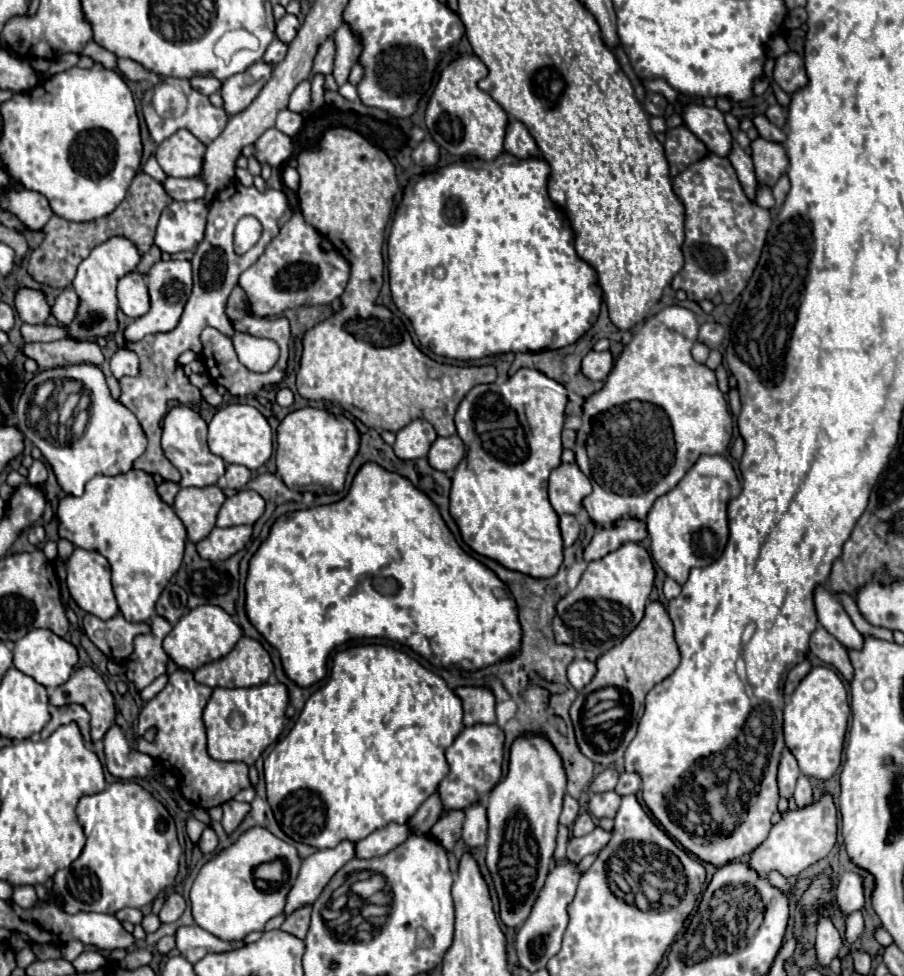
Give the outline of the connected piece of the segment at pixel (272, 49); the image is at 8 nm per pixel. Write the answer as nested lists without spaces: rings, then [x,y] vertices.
[[[274,38],[274,40],[272,40],[272,44],[268,46],[266,54],[264,54],[264,60],[266,60],[266,62],[270,62],[270,64],[278,64],[278,62],[284,58],[286,50],[288,50],[288,44],[284,44],[282,40]]]

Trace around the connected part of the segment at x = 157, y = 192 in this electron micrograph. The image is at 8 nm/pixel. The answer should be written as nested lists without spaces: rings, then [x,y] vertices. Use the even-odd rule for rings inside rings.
[[[140,172],[132,180],[132,184],[126,192],[126,198],[114,208],[114,212],[110,212],[102,218],[90,220],[90,222],[70,222],[60,216],[52,216],[52,220],[44,226],[44,232],[46,232],[44,242],[30,256],[28,272],[38,282],[44,282],[44,284],[56,286],[56,288],[64,288],[74,280],[78,264],[92,252],[92,248],[96,248],[98,244],[102,244],[104,240],[108,240],[112,236],[128,236],[144,254],[152,246],[158,218],[168,204],[172,204],[172,198],[164,190],[164,186],[160,182],[156,182],[152,176]]]

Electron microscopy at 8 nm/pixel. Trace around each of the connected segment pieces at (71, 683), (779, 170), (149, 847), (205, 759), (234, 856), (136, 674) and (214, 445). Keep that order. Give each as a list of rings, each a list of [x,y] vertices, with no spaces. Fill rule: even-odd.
[[[88,666],[74,670],[70,680],[50,690],[50,704],[80,704],[92,716],[92,742],[100,742],[116,722],[116,702],[106,682]]]
[[[762,136],[752,142],[752,160],[758,182],[766,186],[774,186],[778,178],[788,170],[788,156],[784,146]]]
[[[114,782],[100,794],[82,796],[76,814],[86,834],[86,846],[68,868],[58,870],[52,878],[52,892],[62,896],[64,912],[116,914],[128,906],[142,908],[174,884],[182,852],[174,820],[140,784]]]
[[[176,670],[168,676],[166,688],[154,696],[140,712],[140,724],[138,724],[138,750],[150,754],[154,760],[158,760],[170,774],[178,778],[178,788],[182,796],[196,808],[210,810],[214,806],[220,806],[228,800],[232,800],[240,790],[250,788],[250,776],[248,766],[244,762],[218,762],[212,760],[206,752],[206,732],[202,724],[202,710],[208,702],[208,696],[212,694],[212,688],[198,684],[188,670]],[[156,726],[156,742],[146,742],[144,732]]]
[[[262,826],[248,828],[232,846],[216,854],[214,860],[208,860],[200,868],[190,890],[192,916],[196,924],[224,942],[240,942],[244,940],[246,934],[264,930],[264,924],[284,910],[288,892],[294,886],[300,864],[302,858],[294,846],[286,844],[284,840],[280,840],[278,836],[274,836],[270,830]],[[272,860],[284,862],[286,880],[276,890],[260,890],[256,888],[254,882],[254,868]]]
[[[152,616],[148,634],[140,634],[134,640],[134,652],[126,660],[126,678],[134,684],[136,692],[144,690],[158,676],[166,674],[168,654],[162,650],[164,636],[172,630],[168,620],[162,616]]]
[[[228,404],[214,414],[208,428],[208,446],[226,464],[242,464],[256,470],[272,456],[272,428],[254,406]]]

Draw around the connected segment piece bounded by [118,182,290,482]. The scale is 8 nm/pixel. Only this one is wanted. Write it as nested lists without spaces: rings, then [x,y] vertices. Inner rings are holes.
[[[240,182],[230,184],[228,188],[224,188],[212,202],[210,202],[210,212],[208,212],[208,220],[206,220],[206,234],[204,240],[196,246],[194,250],[194,258],[192,262],[192,274],[194,274],[194,290],[186,302],[184,314],[178,322],[178,326],[170,332],[160,332],[160,334],[150,334],[146,338],[142,338],[136,344],[124,344],[128,350],[134,350],[140,358],[140,376],[138,378],[120,378],[120,386],[122,386],[122,396],[118,398],[126,408],[130,408],[146,438],[148,438],[148,446],[144,450],[144,454],[134,462],[134,468],[140,468],[148,474],[160,472],[164,480],[174,480],[180,482],[180,472],[170,464],[170,460],[164,458],[164,452],[160,448],[160,434],[162,434],[162,420],[166,416],[168,410],[168,400],[178,400],[182,404],[200,404],[200,390],[194,388],[188,378],[182,374],[182,366],[176,362],[178,356],[186,350],[200,350],[200,332],[206,326],[214,326],[220,332],[228,334],[234,340],[234,348],[238,352],[240,362],[252,370],[252,372],[268,372],[274,364],[276,364],[276,356],[278,356],[278,344],[272,340],[264,340],[264,338],[252,338],[248,334],[240,334],[232,330],[232,324],[228,320],[226,314],[226,302],[232,294],[232,290],[238,286],[238,278],[240,274],[250,268],[258,256],[264,252],[266,244],[278,236],[278,218],[288,210],[290,202],[286,198],[286,194],[282,190],[274,190],[274,188],[266,188],[264,192],[256,190],[254,186],[244,186]],[[252,214],[258,220],[264,222],[264,234],[258,240],[256,246],[252,246],[244,256],[238,256],[234,252],[232,246],[232,236],[234,236],[234,226],[236,222],[246,216]]]

